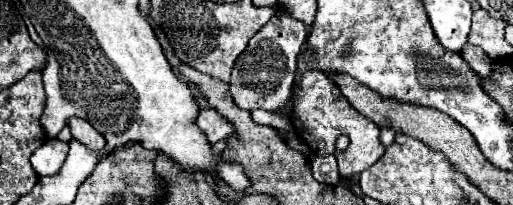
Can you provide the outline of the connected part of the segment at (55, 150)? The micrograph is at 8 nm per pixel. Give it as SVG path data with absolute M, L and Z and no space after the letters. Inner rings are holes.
M52 138L32 152L30 164L38 176L52 176L60 170L60 164L64 164L66 154L68 154L68 142Z

